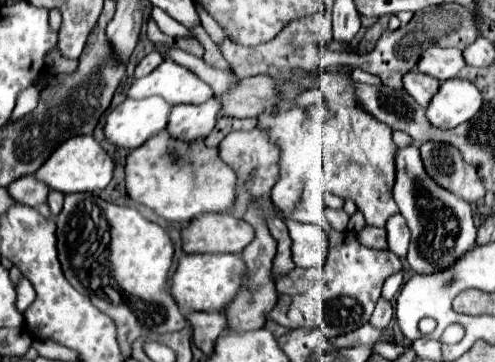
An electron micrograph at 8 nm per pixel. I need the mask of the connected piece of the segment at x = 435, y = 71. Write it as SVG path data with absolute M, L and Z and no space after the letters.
M429 47L419 57L417 69L425 75L431 75L439 81L457 77L457 73L465 67L463 53L459 49L441 49L441 47Z

